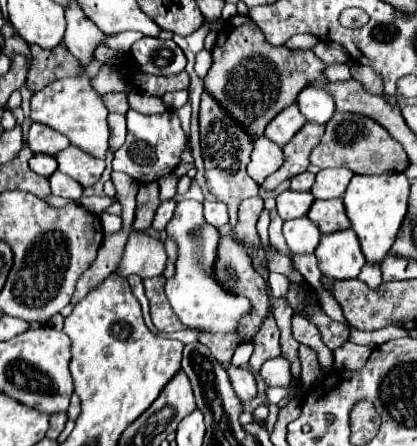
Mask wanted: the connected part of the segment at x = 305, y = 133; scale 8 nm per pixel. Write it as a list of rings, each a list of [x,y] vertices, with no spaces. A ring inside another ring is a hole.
[[[307,122],[307,124],[283,146],[285,164],[283,164],[275,174],[271,174],[271,176],[261,184],[261,188],[265,188],[265,190],[275,190],[281,182],[291,180],[293,176],[305,172],[307,166],[309,166],[309,154],[311,154],[311,150],[321,142],[323,132],[325,132],[325,126],[323,126],[323,124],[311,124],[311,122]]]

